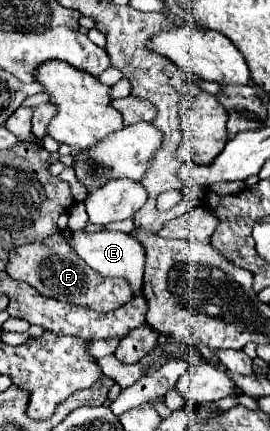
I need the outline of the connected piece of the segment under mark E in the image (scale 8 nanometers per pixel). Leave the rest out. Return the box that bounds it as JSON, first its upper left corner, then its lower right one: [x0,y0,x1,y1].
[62,230,146,294]

